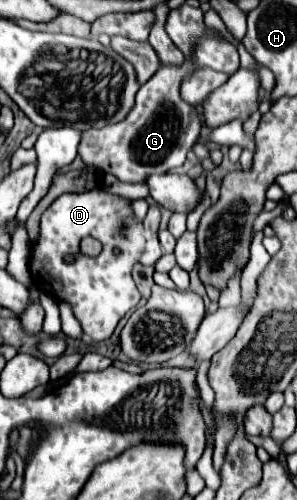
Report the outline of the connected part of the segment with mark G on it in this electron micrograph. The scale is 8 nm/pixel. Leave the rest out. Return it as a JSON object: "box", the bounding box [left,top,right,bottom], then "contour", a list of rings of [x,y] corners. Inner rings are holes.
{"box":[78,30,240,182],"contour":[[[214,30],[202,36],[202,40],[192,48],[190,56],[184,58],[180,66],[160,66],[158,72],[140,86],[136,94],[136,106],[130,110],[126,120],[118,124],[108,124],[100,130],[86,130],[78,154],[86,166],[114,174],[122,182],[144,182],[150,174],[164,174],[170,168],[184,164],[188,150],[200,138],[202,120],[194,104],[186,104],[180,96],[180,84],[190,72],[198,68],[212,68],[216,72],[226,72],[228,76],[240,68],[236,46],[228,40],[216,40]]]}

